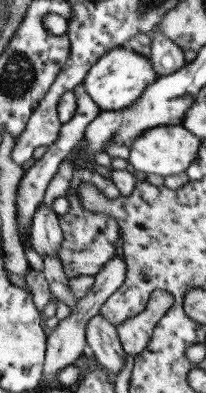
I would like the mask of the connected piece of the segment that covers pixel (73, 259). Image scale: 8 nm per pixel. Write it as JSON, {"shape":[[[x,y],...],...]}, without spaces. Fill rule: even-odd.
{"shape":[[[75,190],[66,192],[65,198],[68,201],[68,211],[57,216],[62,232],[57,257],[62,264],[64,275],[67,279],[96,275],[119,249],[119,229],[116,220],[104,213],[82,209]]]}

